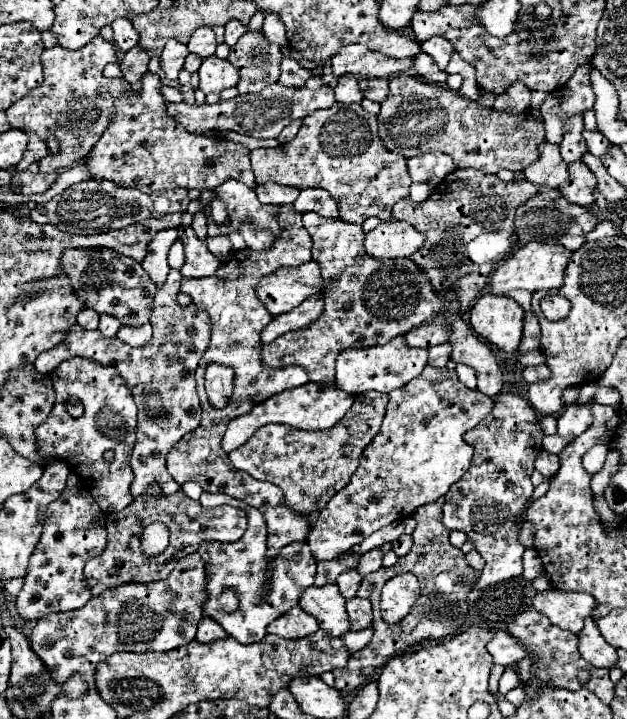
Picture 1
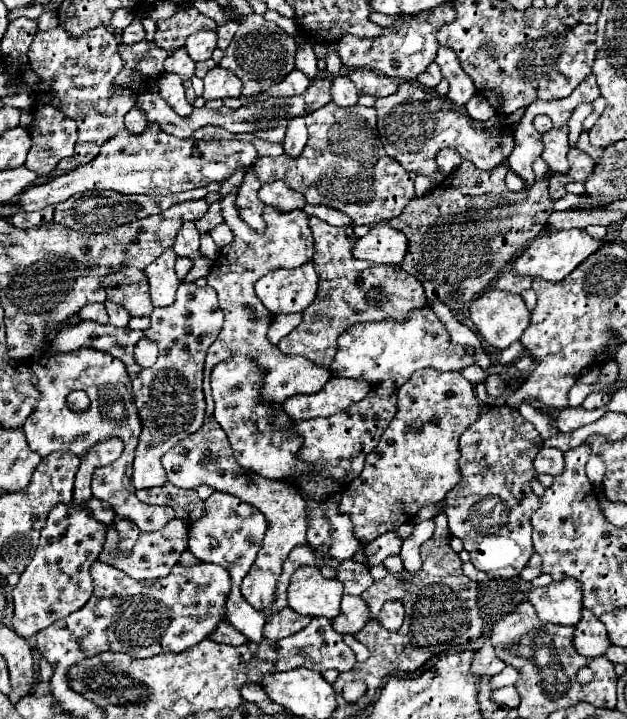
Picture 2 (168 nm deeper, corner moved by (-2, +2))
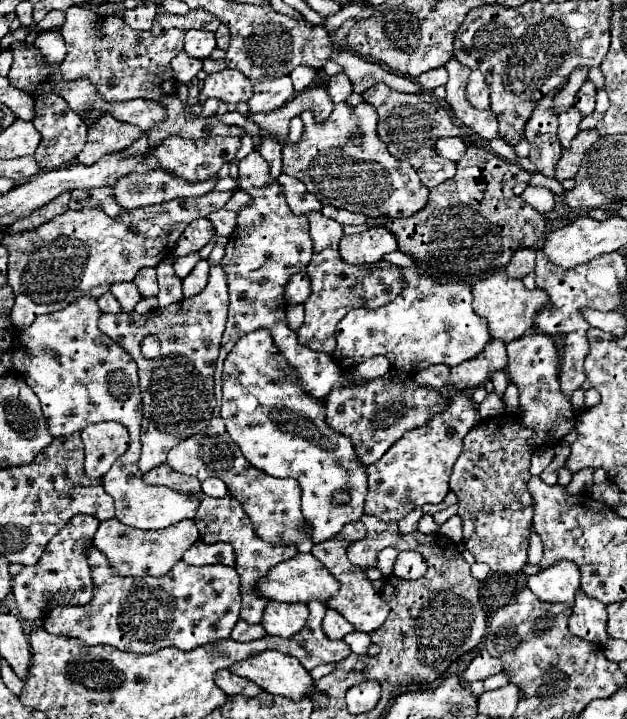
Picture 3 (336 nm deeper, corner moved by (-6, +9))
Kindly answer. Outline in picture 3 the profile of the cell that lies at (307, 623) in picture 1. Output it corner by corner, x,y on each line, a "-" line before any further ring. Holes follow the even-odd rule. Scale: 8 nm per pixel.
268,602
262,616
262,626
268,634
290,638
294,636
308,618
308,606
304,602
296,604
280,604
280,602

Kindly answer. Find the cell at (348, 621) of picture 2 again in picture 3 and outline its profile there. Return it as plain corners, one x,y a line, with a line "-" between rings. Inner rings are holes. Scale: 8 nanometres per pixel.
328,608
322,620
322,630
330,640
342,640
348,632
354,632
354,626
342,614

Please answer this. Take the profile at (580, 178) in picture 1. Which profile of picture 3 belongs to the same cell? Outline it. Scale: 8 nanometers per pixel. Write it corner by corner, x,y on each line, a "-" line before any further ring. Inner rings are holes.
584,130
578,132
576,138
572,140
568,150
562,150
562,158
556,164
556,178
558,180
566,180
566,178
574,178
574,174
580,168
580,162
586,154
586,150
600,138
598,130

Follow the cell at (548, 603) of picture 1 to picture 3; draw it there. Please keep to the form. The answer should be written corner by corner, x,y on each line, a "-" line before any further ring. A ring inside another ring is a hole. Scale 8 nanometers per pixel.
562,560
554,566
540,570
534,576
528,576
528,588
546,602
574,602
574,594
580,588
580,572
574,562

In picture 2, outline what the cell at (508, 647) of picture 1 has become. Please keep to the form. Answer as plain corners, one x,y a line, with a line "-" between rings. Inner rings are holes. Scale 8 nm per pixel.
484,643
484,647
476,653
476,659
472,661
472,673
476,675
496,675
504,669
504,661
496,655
492,643

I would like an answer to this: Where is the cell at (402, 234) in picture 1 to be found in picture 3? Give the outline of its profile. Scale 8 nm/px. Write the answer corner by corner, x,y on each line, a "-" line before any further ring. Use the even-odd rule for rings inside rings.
382,226
368,228
362,234
342,236
340,240
340,258
348,264
378,262
384,254
394,250
398,250
396,238
392,238
392,234

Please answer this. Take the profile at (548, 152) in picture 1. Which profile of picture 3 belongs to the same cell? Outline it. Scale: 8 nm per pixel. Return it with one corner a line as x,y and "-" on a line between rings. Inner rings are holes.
572,106
572,108
568,108
566,112
562,112
562,114
558,116
558,120
560,120
558,140
560,140
562,148
568,148
570,142
572,142
572,138
578,134
578,124
580,124
580,120
582,120
582,114

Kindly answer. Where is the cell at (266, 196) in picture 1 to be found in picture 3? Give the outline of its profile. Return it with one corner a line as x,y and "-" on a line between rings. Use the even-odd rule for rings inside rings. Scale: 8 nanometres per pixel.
280,174
278,182
284,186
288,206
292,208
294,214
310,214
310,212
322,210
322,202
314,194
310,194
298,178
292,178
288,174

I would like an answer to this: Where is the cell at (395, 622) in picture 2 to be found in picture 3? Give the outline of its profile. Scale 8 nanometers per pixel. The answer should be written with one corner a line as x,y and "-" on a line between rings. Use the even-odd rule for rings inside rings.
350,522
350,524
344,526
344,528
340,530
340,534
336,534
334,538
314,544
312,554
314,554
314,556
330,570
330,574
340,582
338,594
326,600
326,608
332,608
332,610
340,612
358,632
370,634
370,632
378,630
378,628
384,624
384,620
386,620
388,614
390,614
390,608
388,608
388,604
380,598
380,594
374,592
372,582
366,578
364,570
362,570
360,566
354,566
354,564
348,560
348,556
346,556
346,548
348,548
352,542
362,540
362,538
366,538
366,526
364,526
362,522

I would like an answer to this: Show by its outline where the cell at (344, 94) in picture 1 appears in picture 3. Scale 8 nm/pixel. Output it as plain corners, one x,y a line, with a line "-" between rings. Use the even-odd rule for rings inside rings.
336,74
336,76
330,76
330,80
326,82
326,90
332,102
344,102
352,94
352,84
346,74

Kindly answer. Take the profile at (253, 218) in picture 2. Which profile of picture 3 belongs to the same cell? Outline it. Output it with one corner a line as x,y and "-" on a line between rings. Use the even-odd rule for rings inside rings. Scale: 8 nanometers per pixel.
264,138
258,152
264,156
264,160
270,164
272,178
278,178
282,174
282,142
276,138

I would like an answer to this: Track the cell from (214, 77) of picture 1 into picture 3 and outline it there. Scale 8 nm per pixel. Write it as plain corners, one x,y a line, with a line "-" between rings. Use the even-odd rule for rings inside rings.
222,70
216,74
210,74
204,80
204,86
200,90
198,102
204,104
206,98
214,96
226,104
238,104
238,102
248,102
252,98
252,82
248,82
248,78
244,78
244,74
240,74
238,70

